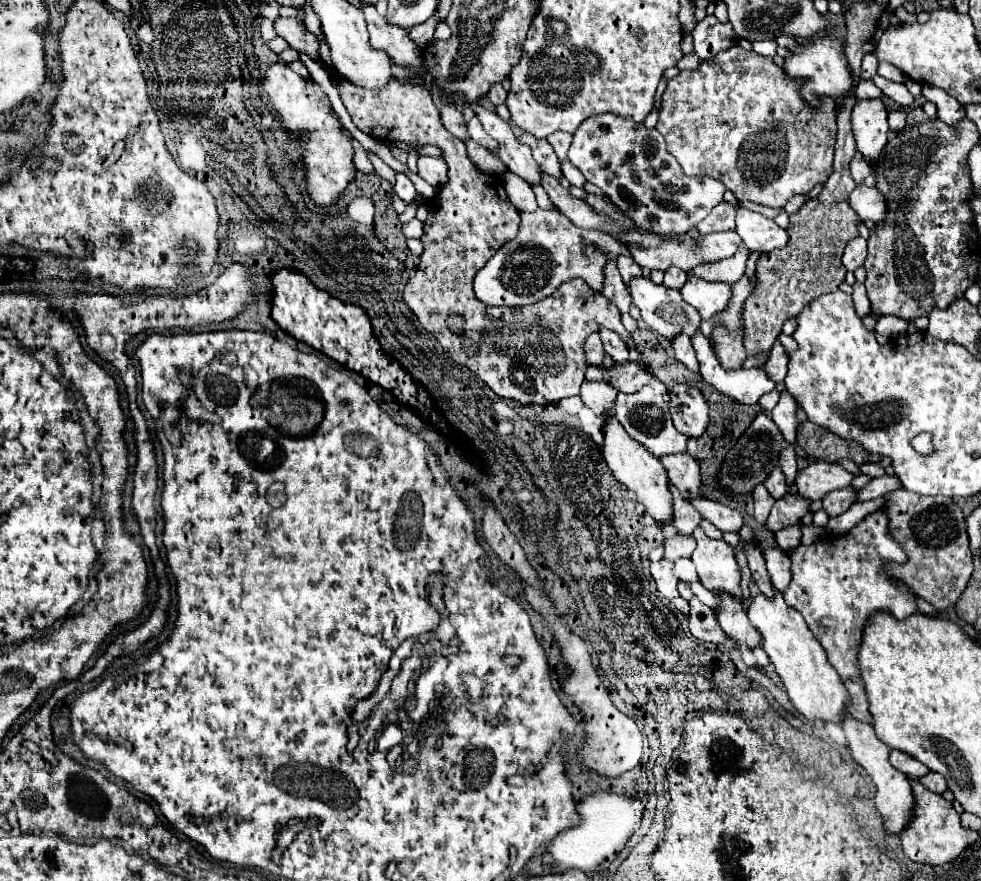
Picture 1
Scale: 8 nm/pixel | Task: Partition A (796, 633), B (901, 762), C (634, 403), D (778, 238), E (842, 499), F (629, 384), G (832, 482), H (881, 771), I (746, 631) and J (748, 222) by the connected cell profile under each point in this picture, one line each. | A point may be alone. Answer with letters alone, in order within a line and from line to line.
A
B
C
D J
E
F
G
H
I

